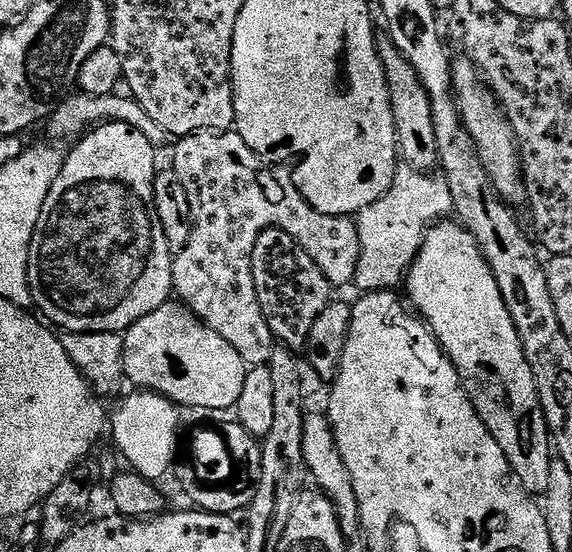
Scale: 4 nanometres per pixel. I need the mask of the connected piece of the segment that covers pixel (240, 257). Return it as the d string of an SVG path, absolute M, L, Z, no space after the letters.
M235 130L226 132L195 132L189 136L179 137L175 141L176 153L172 156L171 171L178 174L178 182L182 182L186 190L186 198L190 202L188 219L192 221L192 233L188 244L182 251L175 253L172 261L172 287L175 295L190 309L198 319L210 330L222 334L234 350L249 366L267 365L273 349L276 347L275 336L266 325L265 315L258 305L257 291L254 290L252 251L258 234L267 228L280 228L326 274L333 286L351 285L356 278L360 243L356 221L350 216L322 214L302 198L302 194L294 187L291 179L280 181L273 169L242 138Z

